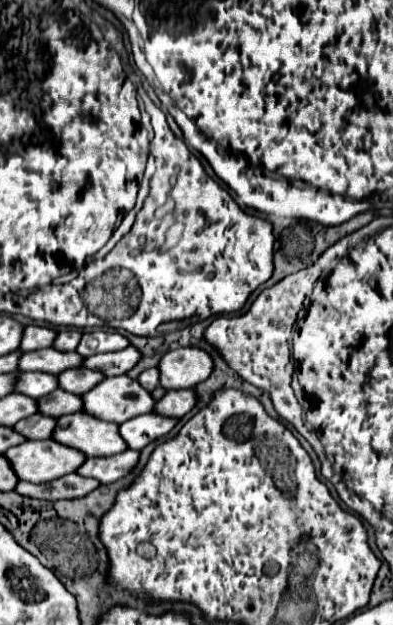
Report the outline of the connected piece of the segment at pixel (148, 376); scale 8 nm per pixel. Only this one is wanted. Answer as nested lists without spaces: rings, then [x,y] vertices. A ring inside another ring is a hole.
[[[145,369],[143,373],[139,373],[137,377],[139,385],[143,385],[147,391],[153,391],[159,385],[159,371],[157,369]]]

